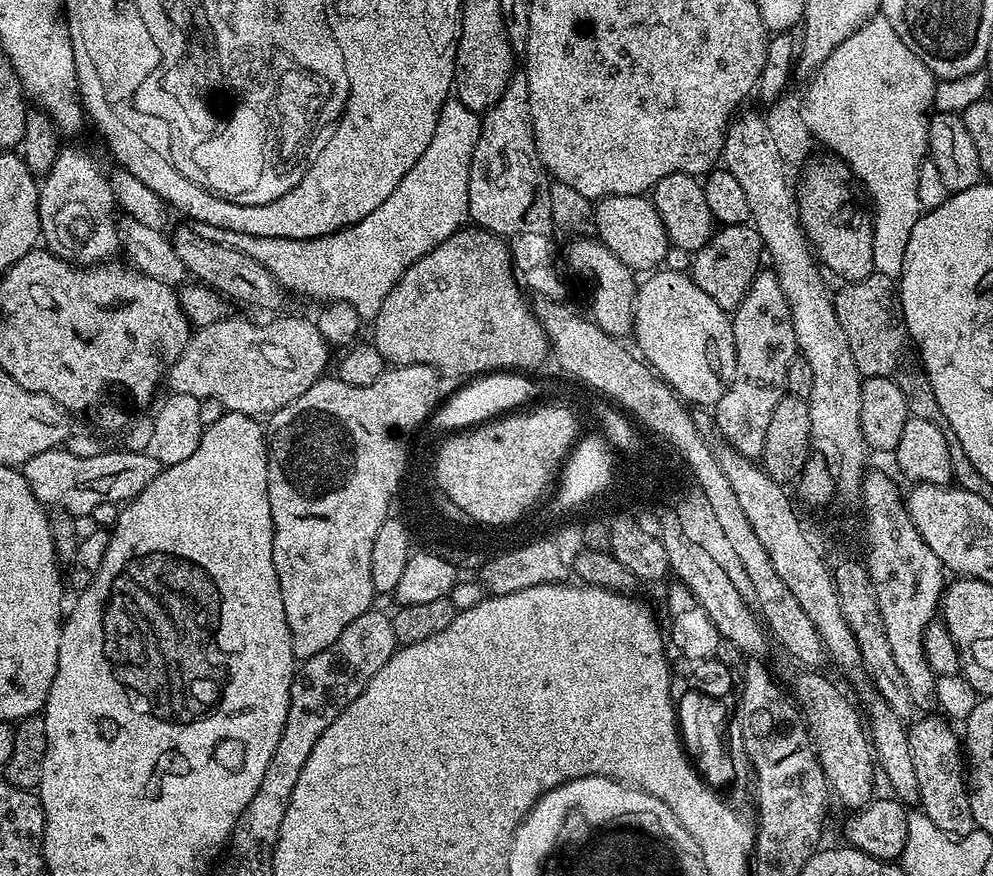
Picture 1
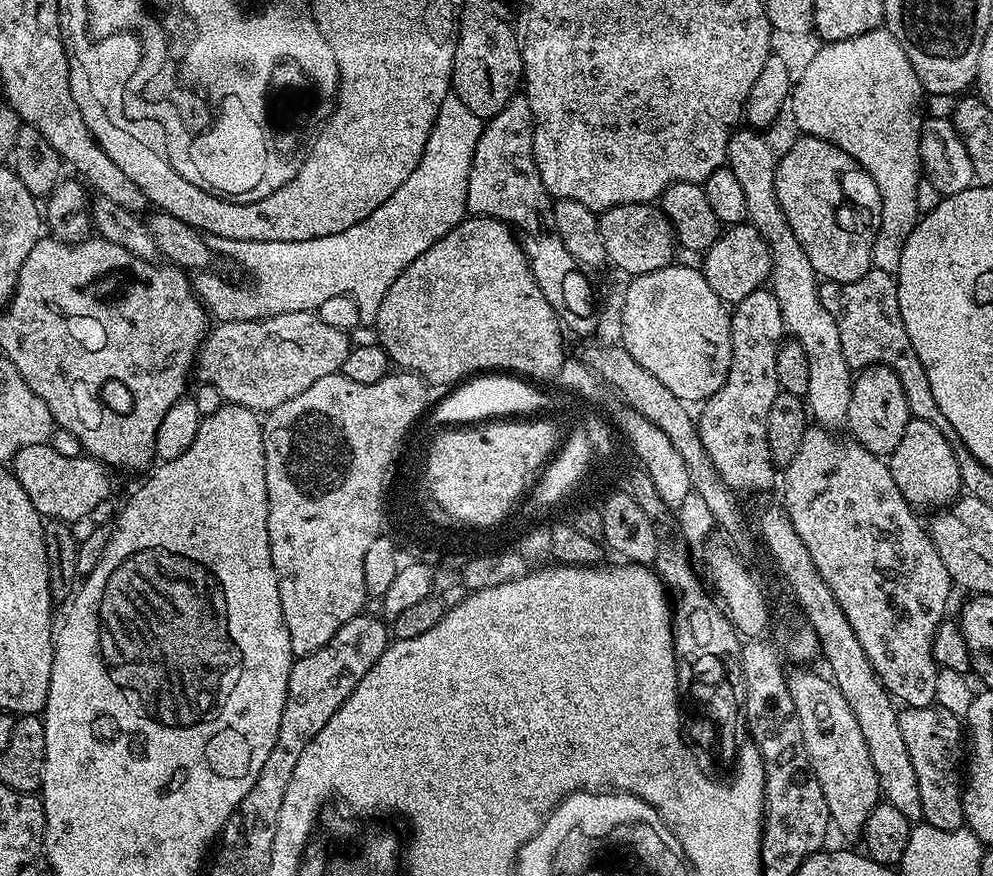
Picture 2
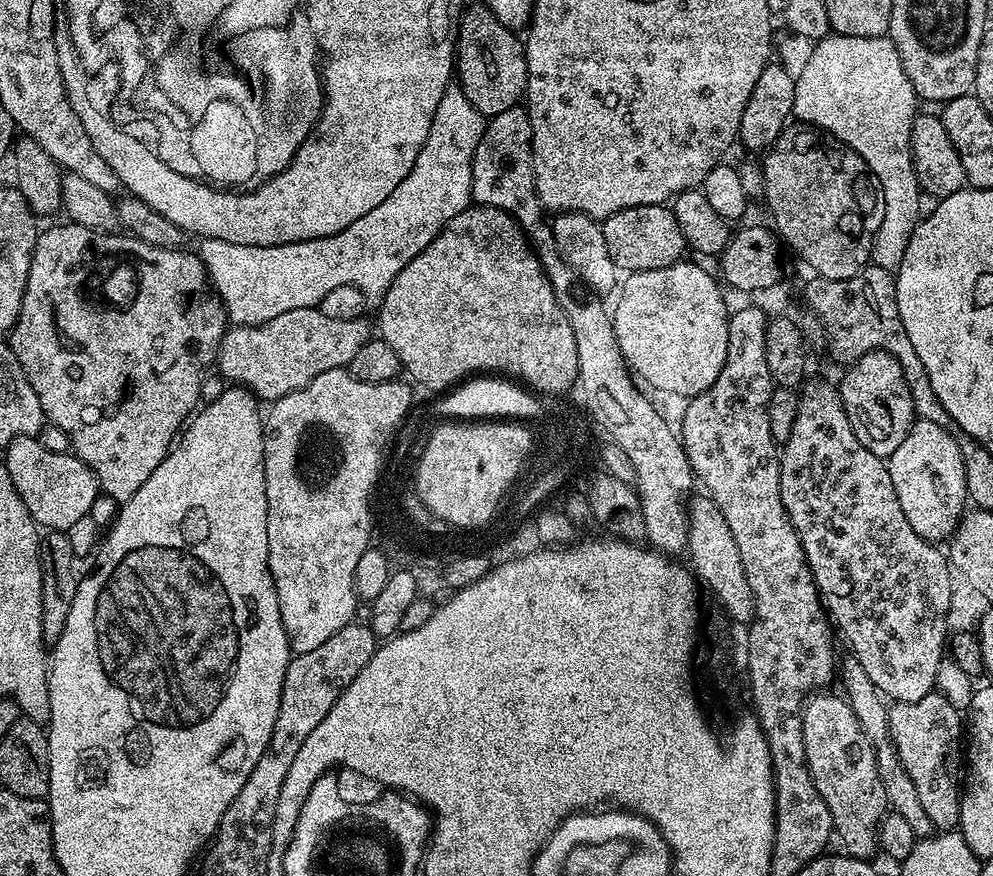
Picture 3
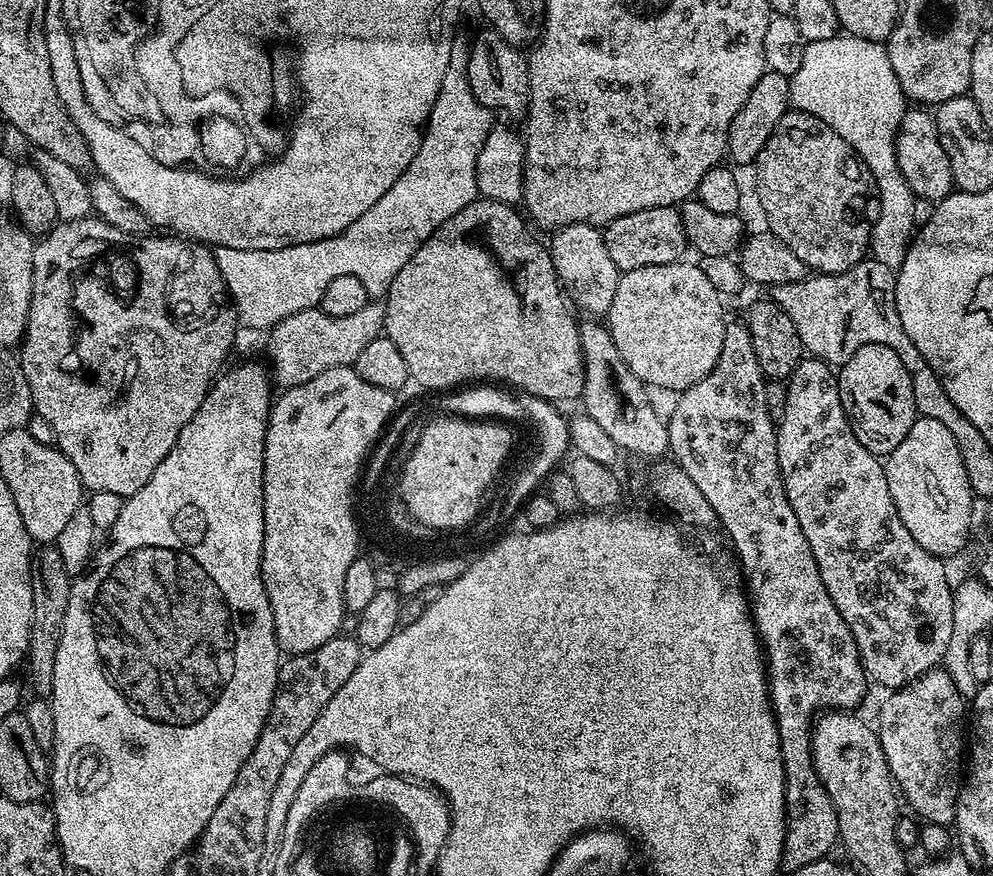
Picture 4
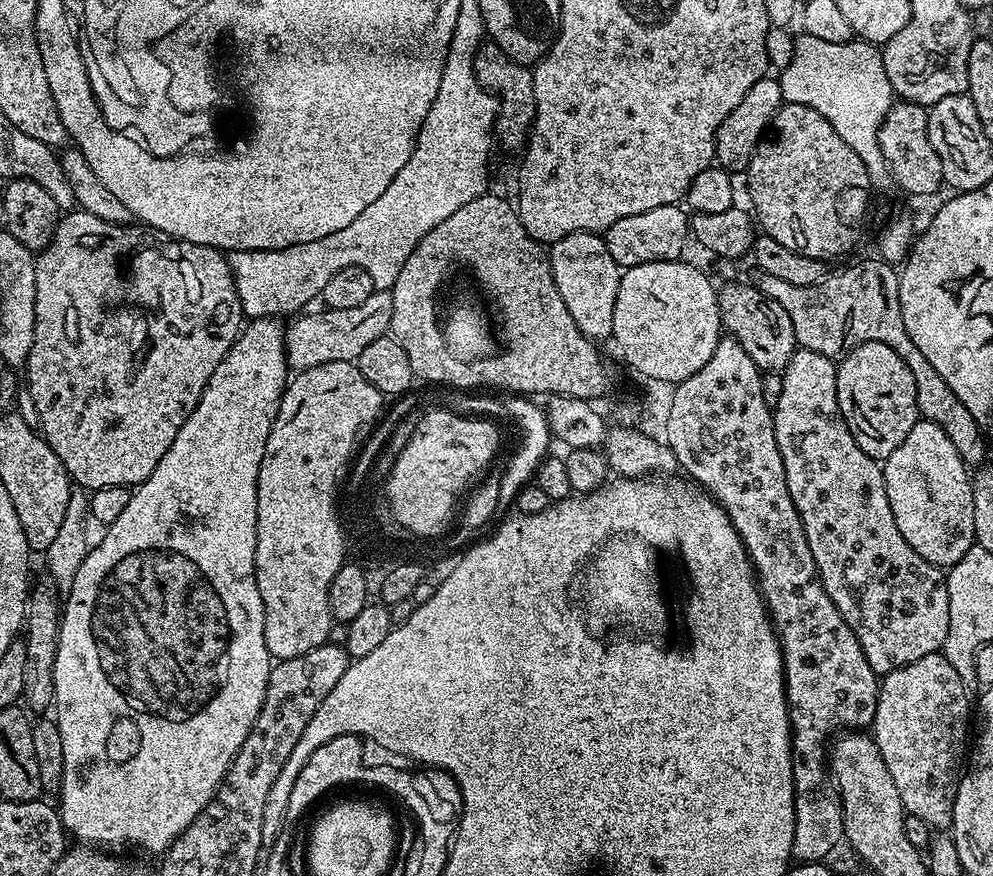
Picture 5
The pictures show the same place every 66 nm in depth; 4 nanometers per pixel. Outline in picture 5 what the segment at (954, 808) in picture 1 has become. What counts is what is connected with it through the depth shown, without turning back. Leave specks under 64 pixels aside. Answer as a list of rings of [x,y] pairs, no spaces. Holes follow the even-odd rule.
[[[940,652],[926,654],[926,658],[918,658],[918,662],[910,662],[898,670],[887,673],[880,680],[880,696],[876,700],[876,717],[870,725],[871,731],[874,733],[878,750],[882,754],[882,762],[886,762],[886,770],[890,770],[890,778],[894,778],[894,786],[898,786],[898,798],[902,798],[905,813],[922,818],[922,822],[926,822],[929,829],[932,830],[948,830],[952,826],[954,798],[958,794],[962,769],[966,764],[964,739],[968,736],[968,696],[970,696],[970,690],[966,686],[962,686],[962,678],[958,678],[958,670],[954,670],[954,666],[950,666],[948,659]]]

